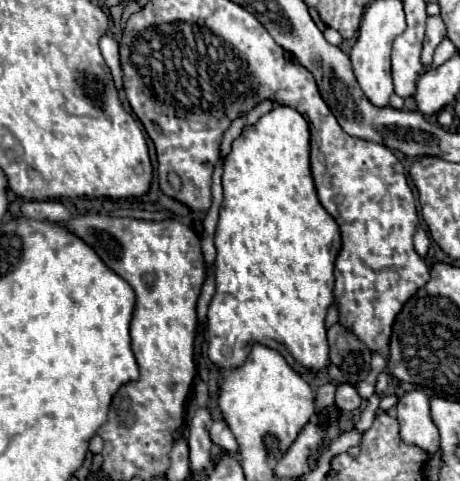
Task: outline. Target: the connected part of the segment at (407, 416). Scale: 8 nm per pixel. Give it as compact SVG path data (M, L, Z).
M422 390L406 392L396 406L400 438L406 444L422 448L426 454L436 454L440 448L438 428L430 418L430 400Z

